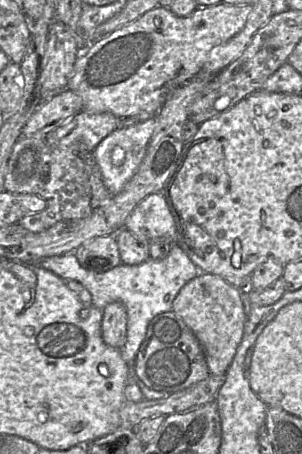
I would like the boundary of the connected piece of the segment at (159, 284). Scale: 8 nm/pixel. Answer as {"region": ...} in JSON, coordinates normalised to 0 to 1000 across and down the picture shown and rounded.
{"region":[[[576,537],[543,570],[490,568],[454,584],[397,579],[348,599],[311,599],[275,590],[242,557],[146,568],[126,584],[175,599],[212,619],[242,617],[265,623],[301,648],[305,672],[328,683],[341,683],[351,672],[381,663],[401,665],[414,674],[421,689],[417,747],[397,771],[404,789],[424,806],[427,844],[447,844],[464,855],[480,881],[556,872],[490,855],[474,841],[460,841],[447,819],[447,789],[480,744],[493,709],[523,692],[566,685],[573,661],[596,637],[656,604],[659,590],[623,562]]]}

